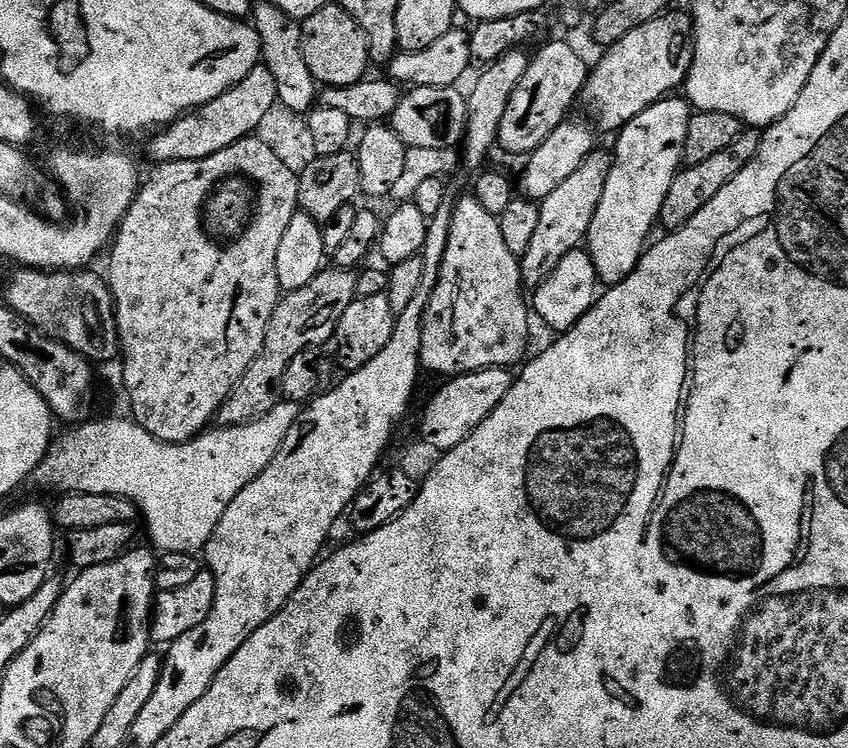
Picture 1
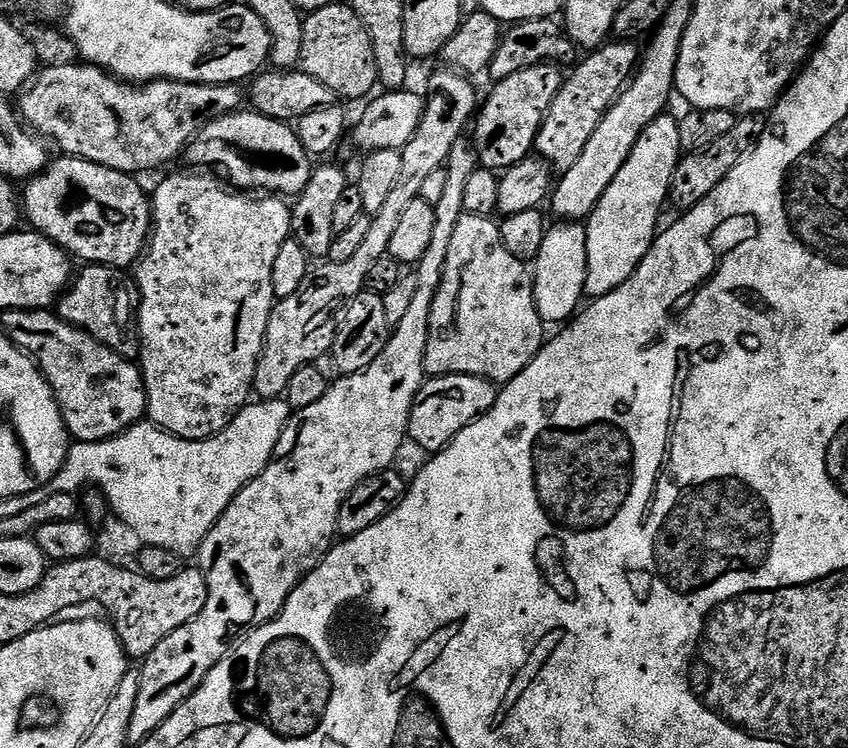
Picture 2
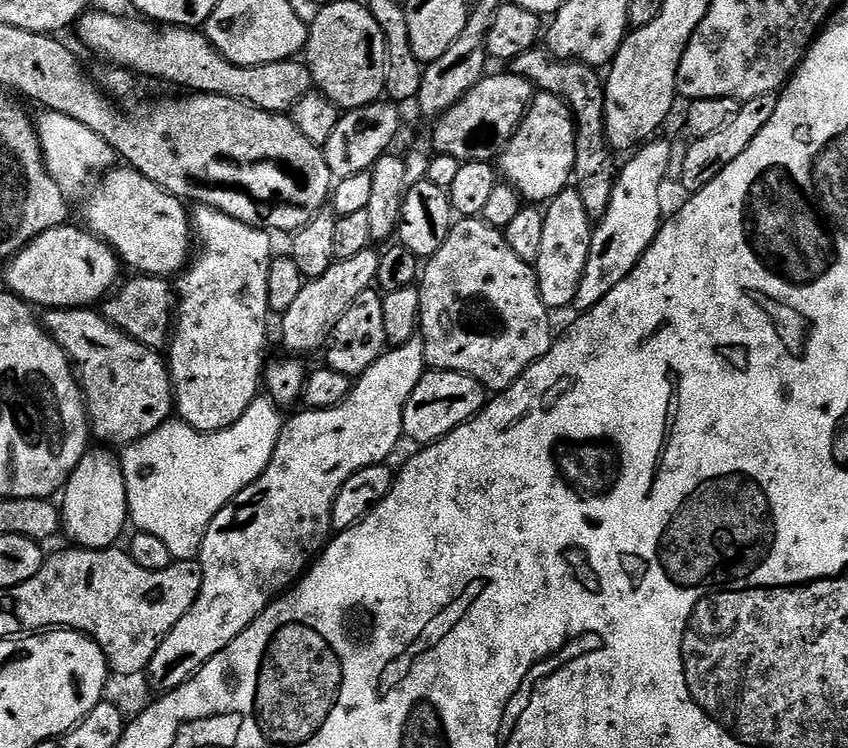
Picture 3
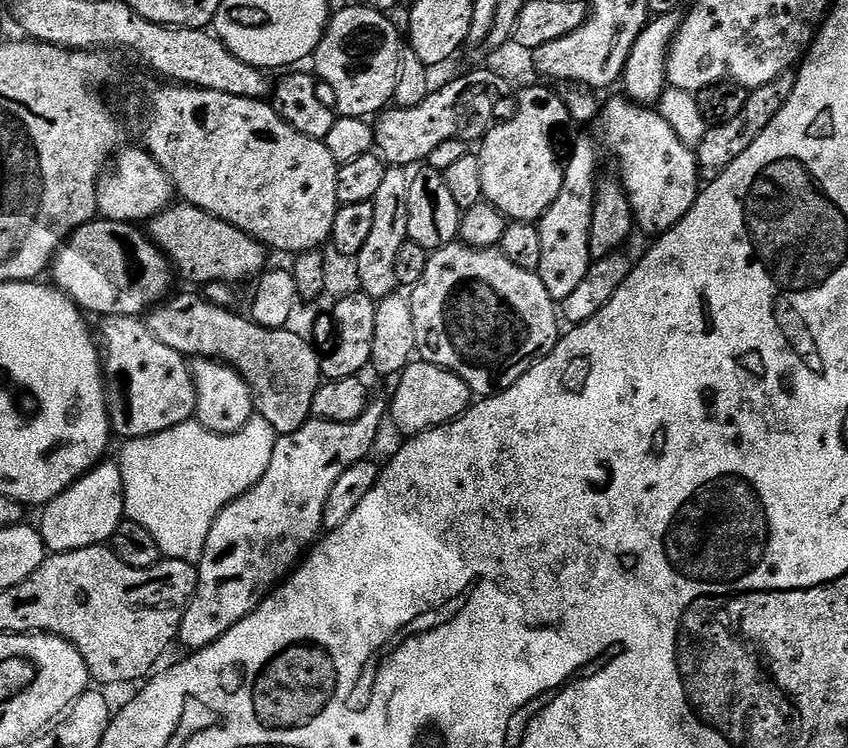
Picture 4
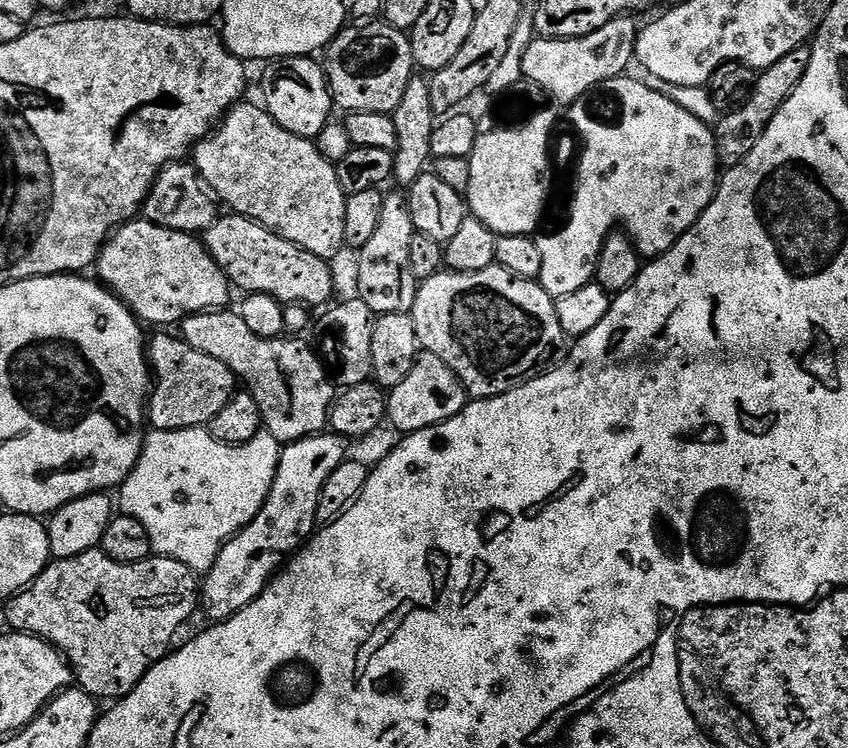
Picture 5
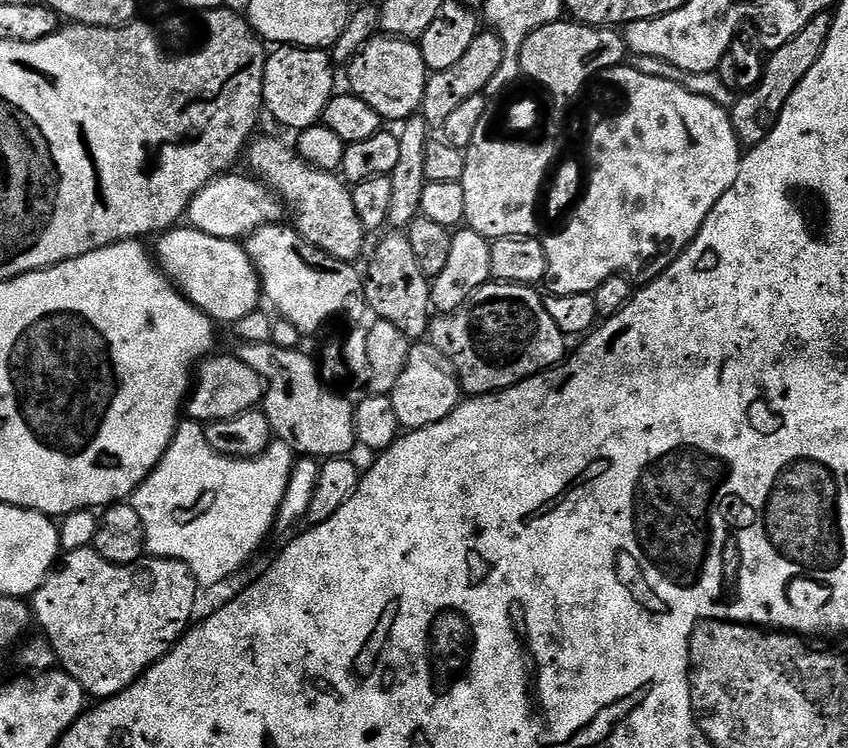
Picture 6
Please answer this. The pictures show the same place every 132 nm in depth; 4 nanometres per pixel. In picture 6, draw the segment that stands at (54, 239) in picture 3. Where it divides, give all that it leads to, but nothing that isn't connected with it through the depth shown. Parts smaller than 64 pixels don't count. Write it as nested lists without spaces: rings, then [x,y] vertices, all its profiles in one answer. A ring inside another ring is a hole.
[[[177,226],[163,233],[156,242],[154,256],[164,275],[213,322],[235,326],[259,309],[256,307],[260,300],[262,304],[260,274],[243,243],[214,238],[191,226]]]

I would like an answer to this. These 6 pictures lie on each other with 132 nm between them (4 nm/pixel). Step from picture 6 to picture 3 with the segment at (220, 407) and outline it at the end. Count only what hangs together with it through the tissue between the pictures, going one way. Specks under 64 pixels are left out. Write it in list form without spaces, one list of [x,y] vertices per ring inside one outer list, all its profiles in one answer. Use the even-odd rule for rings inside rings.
[[[91,307],[86,308],[58,308],[55,310],[48,310],[43,313],[42,323],[48,330],[49,336],[55,340],[58,347],[68,356],[68,361],[72,363],[73,369],[76,373],[76,379],[80,386],[80,391],[84,398],[84,406],[88,410],[88,426],[93,437],[96,436],[101,445],[127,446],[133,444],[135,440],[140,440],[146,434],[150,434],[154,430],[158,430],[158,426],[167,424],[174,416],[174,401],[172,399],[172,376],[168,372],[168,361],[157,349],[147,348],[142,342],[138,342],[134,338],[127,336],[124,331],[118,327],[117,324],[111,324],[109,320],[103,316],[99,311],[93,310]]]

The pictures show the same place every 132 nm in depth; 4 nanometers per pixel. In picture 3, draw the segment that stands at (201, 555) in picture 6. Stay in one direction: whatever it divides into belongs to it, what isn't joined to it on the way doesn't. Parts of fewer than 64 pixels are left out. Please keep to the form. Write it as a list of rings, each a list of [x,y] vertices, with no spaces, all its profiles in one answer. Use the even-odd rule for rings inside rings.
[[[257,395],[254,402],[250,402],[250,406],[246,410],[246,414],[242,414],[242,418],[238,418],[238,422],[234,422],[234,426],[230,426],[226,430],[218,430],[217,432],[199,432],[191,428],[189,424],[184,424],[178,418],[173,418],[167,424],[158,426],[158,430],[154,430],[150,434],[146,434],[140,440],[135,440],[133,444],[127,445],[123,449],[122,455],[119,457],[122,474],[125,476],[126,498],[128,499],[128,514],[130,524],[133,529],[141,532],[149,532],[154,534],[158,539],[170,549],[173,561],[177,560],[196,560],[200,554],[200,547],[204,544],[206,538],[206,530],[210,526],[210,522],[214,522],[216,515],[225,508],[242,490],[246,490],[246,486],[250,486],[250,482],[254,482],[262,474],[262,470],[266,470],[266,466],[270,462],[270,458],[274,454],[274,446],[278,446],[278,438],[280,431],[284,429],[285,417],[280,417],[281,409],[267,395]]]

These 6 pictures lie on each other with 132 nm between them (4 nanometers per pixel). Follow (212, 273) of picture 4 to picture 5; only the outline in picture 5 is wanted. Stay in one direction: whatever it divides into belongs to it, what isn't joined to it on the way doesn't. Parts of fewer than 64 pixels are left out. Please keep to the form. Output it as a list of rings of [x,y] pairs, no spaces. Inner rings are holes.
[[[235,214],[221,215],[206,231],[202,233],[204,247],[212,257],[216,259],[216,264],[225,274],[228,275],[229,285],[241,288],[247,294],[257,296],[272,296],[281,304],[302,304],[313,306],[312,304],[324,304],[332,296],[332,287],[336,280],[332,277],[332,264],[324,260],[318,254],[310,254],[310,250],[302,250],[294,242],[282,238],[276,232],[271,232],[266,226],[262,226],[257,220],[251,220],[248,216],[237,216]]]

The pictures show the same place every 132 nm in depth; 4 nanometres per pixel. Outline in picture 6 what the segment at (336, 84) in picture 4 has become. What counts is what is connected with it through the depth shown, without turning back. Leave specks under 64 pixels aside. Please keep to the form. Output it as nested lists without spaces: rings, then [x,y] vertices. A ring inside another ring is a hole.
[[[377,34],[353,60],[346,65],[351,95],[362,98],[366,106],[378,110],[381,121],[403,122],[417,115],[422,106],[422,94],[426,94],[426,82],[430,75],[422,58],[419,43],[401,40],[398,36]]]

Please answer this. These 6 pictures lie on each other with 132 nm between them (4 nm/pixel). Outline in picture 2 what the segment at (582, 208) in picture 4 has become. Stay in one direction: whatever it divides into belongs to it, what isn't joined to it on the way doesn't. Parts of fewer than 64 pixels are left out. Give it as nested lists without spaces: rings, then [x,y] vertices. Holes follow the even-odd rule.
[[[580,222],[553,223],[546,234],[546,242],[542,242],[542,250],[538,250],[534,261],[532,289],[536,309],[545,325],[560,326],[571,321],[581,307],[580,300],[585,299],[587,233],[587,227]]]

